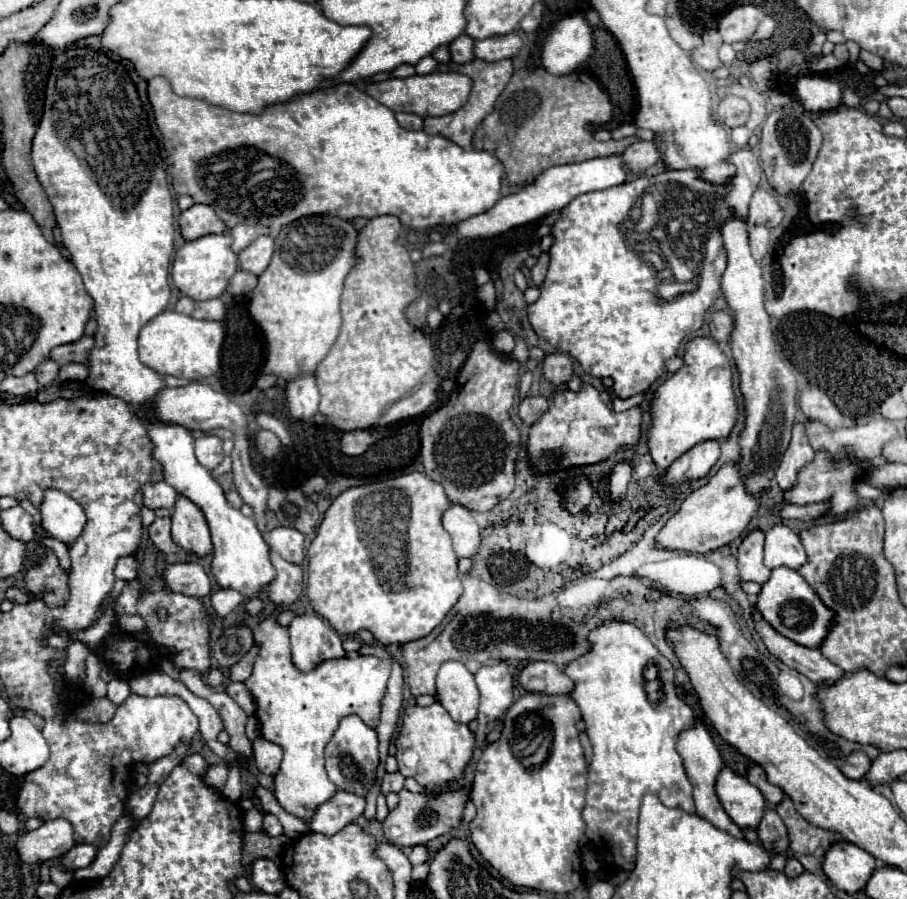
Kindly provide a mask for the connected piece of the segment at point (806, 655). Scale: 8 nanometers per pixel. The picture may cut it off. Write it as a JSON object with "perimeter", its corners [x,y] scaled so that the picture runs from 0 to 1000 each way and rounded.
{"perimeter":[[[829,675],[829,689],[834,695],[834,704],[840,709],[845,722],[853,731],[858,731],[862,737],[867,737],[869,742],[889,751],[895,760],[900,760],[900,762],[920,760],[922,755],[926,755],[931,751],[931,746],[924,740],[915,737],[904,726],[904,722],[886,720],[886,717],[856,704],[856,700],[851,700],[851,695],[847,695],[831,675]]]}

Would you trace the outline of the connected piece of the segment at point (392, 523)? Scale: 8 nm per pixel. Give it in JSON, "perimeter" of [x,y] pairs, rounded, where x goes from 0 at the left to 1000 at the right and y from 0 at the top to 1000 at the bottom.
{"perimeter":[[[461,524],[441,528],[434,533],[408,537],[408,539],[386,542],[386,544],[377,546],[366,557],[362,568],[357,571],[357,577],[351,586],[351,593],[340,608],[340,655],[337,655],[337,660],[340,660],[340,666],[346,675],[346,680],[351,684],[355,684],[357,689],[362,689],[364,695],[375,706],[386,706],[386,704],[393,704],[397,700],[406,700],[412,706],[412,711],[421,717],[450,715],[450,713],[470,709],[492,686],[492,682],[503,673],[505,664],[509,662],[509,646],[505,642],[505,620],[498,613],[498,600],[494,597],[494,593],[487,586],[487,571],[490,571],[490,566],[496,566],[496,564],[498,564],[498,557],[494,557],[494,548],[490,548],[490,542],[485,537],[476,535],[470,526],[461,526]]]}

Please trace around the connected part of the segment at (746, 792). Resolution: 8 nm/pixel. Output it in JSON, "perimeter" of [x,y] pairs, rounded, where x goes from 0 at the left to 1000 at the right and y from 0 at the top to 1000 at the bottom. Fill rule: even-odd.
{"perimeter":[[[798,853],[789,869],[789,884],[803,909],[816,922],[834,924],[834,918],[838,915],[838,909],[842,909],[845,900],[845,891],[838,878],[834,878],[820,864],[811,862],[807,855]]]}

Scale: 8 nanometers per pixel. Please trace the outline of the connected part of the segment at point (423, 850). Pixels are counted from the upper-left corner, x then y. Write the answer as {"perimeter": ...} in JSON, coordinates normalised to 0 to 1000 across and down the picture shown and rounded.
{"perimeter":[[[456,940],[454,944],[452,944],[452,949],[450,949],[450,953],[452,953],[452,960],[454,962],[461,962],[461,960],[472,960],[474,958],[474,953],[476,953],[476,944],[472,944],[470,940]]]}

